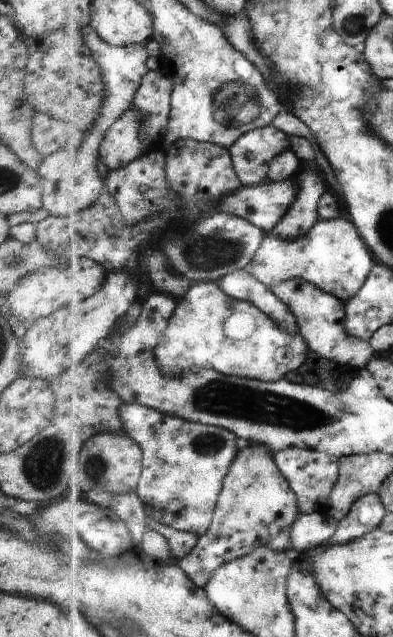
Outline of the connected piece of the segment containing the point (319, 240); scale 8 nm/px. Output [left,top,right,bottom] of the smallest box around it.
[252,218,377,304]

